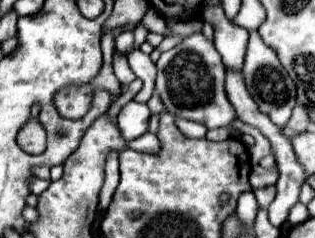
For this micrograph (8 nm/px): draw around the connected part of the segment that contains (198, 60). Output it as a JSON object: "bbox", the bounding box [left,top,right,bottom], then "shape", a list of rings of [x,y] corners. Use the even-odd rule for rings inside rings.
{"bbox":[156,33,240,139],"shape":[[[194,33],[194,35],[186,37],[174,49],[162,53],[156,65],[158,65],[156,91],[160,93],[162,103],[168,113],[202,123],[208,129],[228,127],[230,137],[234,137],[234,139],[240,137],[240,131],[232,127],[238,117],[236,117],[236,111],[232,109],[232,105],[226,97],[226,89],[224,89],[226,69],[220,61],[220,55],[214,49],[212,41],[208,41],[202,33]]]}

